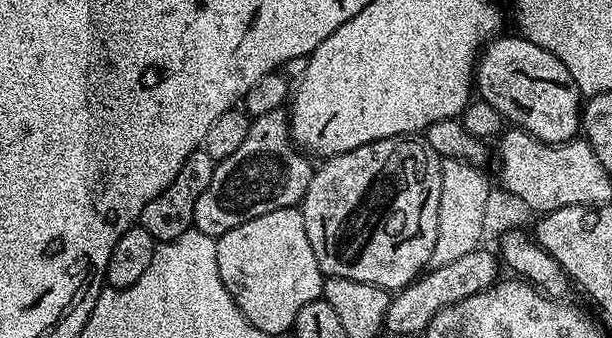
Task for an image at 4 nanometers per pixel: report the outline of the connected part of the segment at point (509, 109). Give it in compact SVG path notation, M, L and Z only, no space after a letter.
M498 34L483 47L476 65L476 92L483 100L487 100L502 116L503 121L513 127L520 128L530 136L535 136L543 144L565 144L579 135L582 119L584 97L579 92L572 74L556 58L554 52L536 46L536 42L521 35L502 36Z

